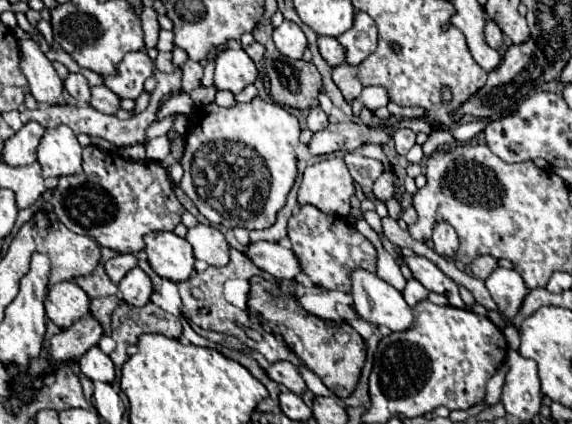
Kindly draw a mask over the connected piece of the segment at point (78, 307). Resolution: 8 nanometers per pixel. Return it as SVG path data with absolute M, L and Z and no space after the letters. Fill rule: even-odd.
M73 281L55 283L45 295L45 313L57 327L65 329L89 313L89 297Z

